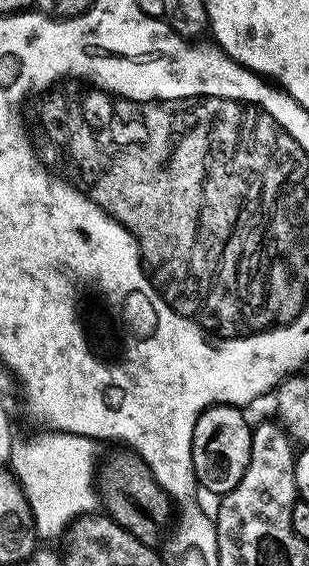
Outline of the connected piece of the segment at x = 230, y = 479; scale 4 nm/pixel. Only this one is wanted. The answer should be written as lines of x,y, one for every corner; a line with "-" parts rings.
236,405
212,406
199,416
193,433
191,456
193,471
197,477
197,485
202,491
210,490
214,496
231,492
239,480
243,480
243,472
247,472
247,464
251,460
251,422
235,408

